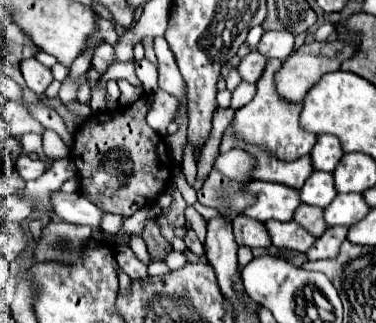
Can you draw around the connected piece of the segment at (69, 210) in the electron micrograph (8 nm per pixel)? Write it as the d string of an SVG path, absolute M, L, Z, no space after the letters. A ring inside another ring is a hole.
M51 192L51 204L53 204L53 214L69 224L89 224L95 228L99 228L99 216L101 210L95 208L95 204L91 204L89 200L85 200L83 194L73 192Z

